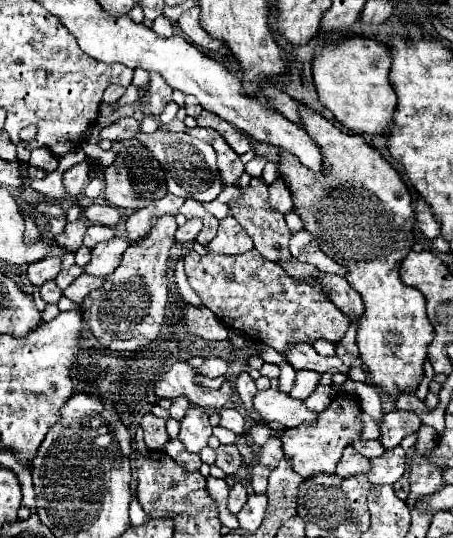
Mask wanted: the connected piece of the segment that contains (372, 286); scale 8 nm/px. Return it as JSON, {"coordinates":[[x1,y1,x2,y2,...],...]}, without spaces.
{"coordinates":[[304,105,300,115,302,115,304,129,322,149,324,169,320,173,314,173,304,165,300,165,290,153,282,151,278,161,280,177,286,181,292,193,294,209,300,213,304,221,304,229,318,239,318,245,330,259,334,259,336,263,348,269,348,283,360,293,366,305,366,311,358,323,356,345,360,349,360,359,364,361,372,383,390,395,396,395,402,391,412,393,416,391,418,383,424,377,424,361,428,355,428,345,434,337,434,329,426,317,424,295,418,289,404,285,400,279,400,265,414,245,412,229,414,229,416,217,414,217,410,193,400,173,378,153,378,149,370,147,362,135,342,133,320,113]]}

